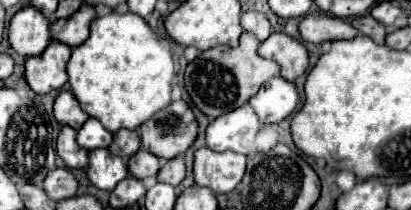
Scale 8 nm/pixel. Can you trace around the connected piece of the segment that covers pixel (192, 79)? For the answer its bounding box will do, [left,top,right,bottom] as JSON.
[186,32,280,120]

